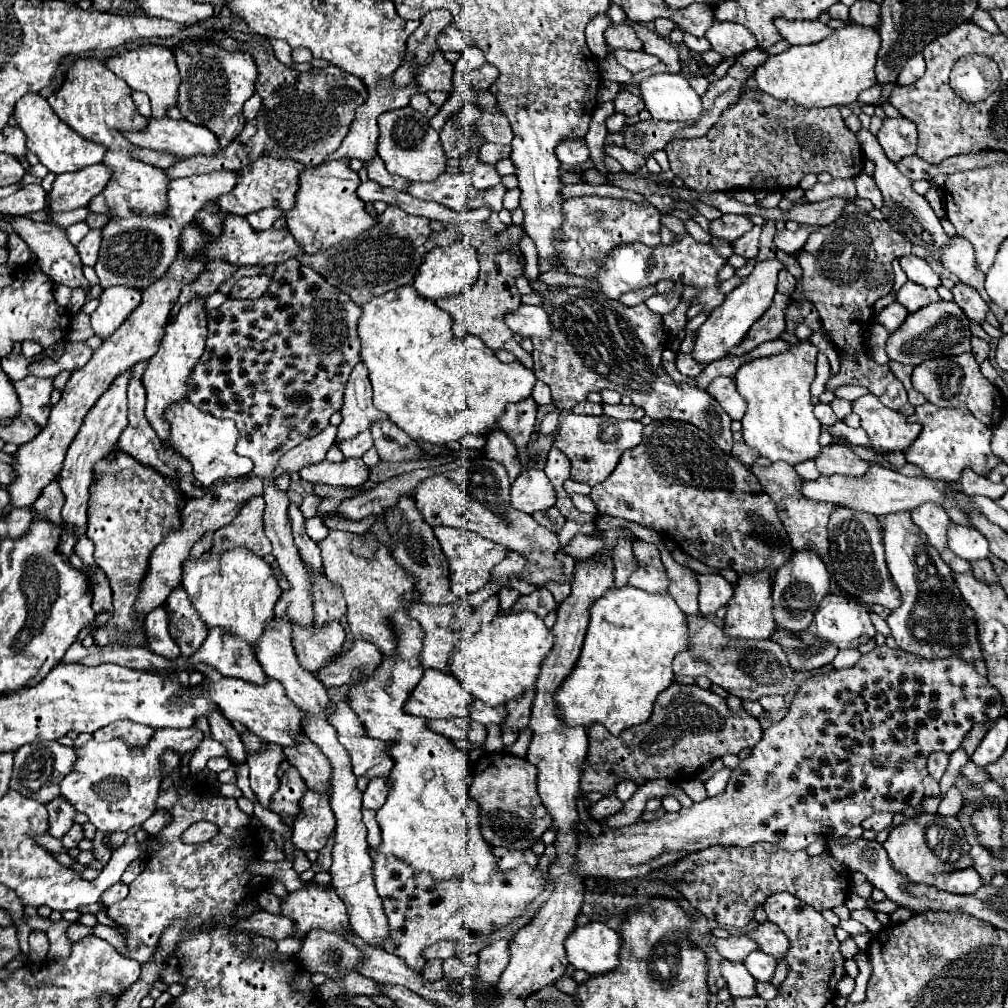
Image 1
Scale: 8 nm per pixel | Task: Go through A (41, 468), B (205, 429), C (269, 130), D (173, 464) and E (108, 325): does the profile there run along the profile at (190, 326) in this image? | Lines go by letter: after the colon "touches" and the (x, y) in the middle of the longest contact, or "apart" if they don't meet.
A: touches (160, 341)
B: touches (169, 424)
C: apart
D: touches (144, 413)
E: apart

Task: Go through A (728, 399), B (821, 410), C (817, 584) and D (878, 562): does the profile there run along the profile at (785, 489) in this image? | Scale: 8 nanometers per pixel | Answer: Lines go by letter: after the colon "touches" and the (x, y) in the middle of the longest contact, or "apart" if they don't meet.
A: apart
B: apart
C: touches (816, 554)
D: touches (827, 535)

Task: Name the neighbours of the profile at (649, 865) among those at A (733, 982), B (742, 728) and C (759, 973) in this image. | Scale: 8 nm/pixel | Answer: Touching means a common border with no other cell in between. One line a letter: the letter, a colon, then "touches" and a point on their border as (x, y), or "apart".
A: apart
B: touches (758, 741)
C: apart

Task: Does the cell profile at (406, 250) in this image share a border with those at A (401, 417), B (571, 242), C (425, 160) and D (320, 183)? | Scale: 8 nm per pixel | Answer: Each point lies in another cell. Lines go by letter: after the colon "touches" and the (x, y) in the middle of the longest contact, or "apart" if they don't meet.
A: touches (385, 292)
B: apart
C: apart
D: touches (342, 241)

